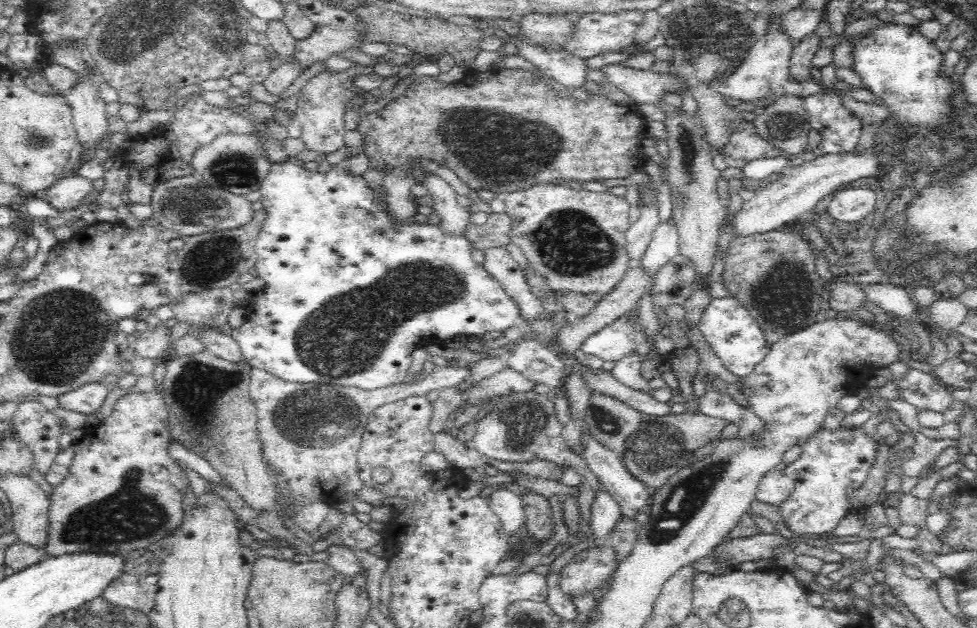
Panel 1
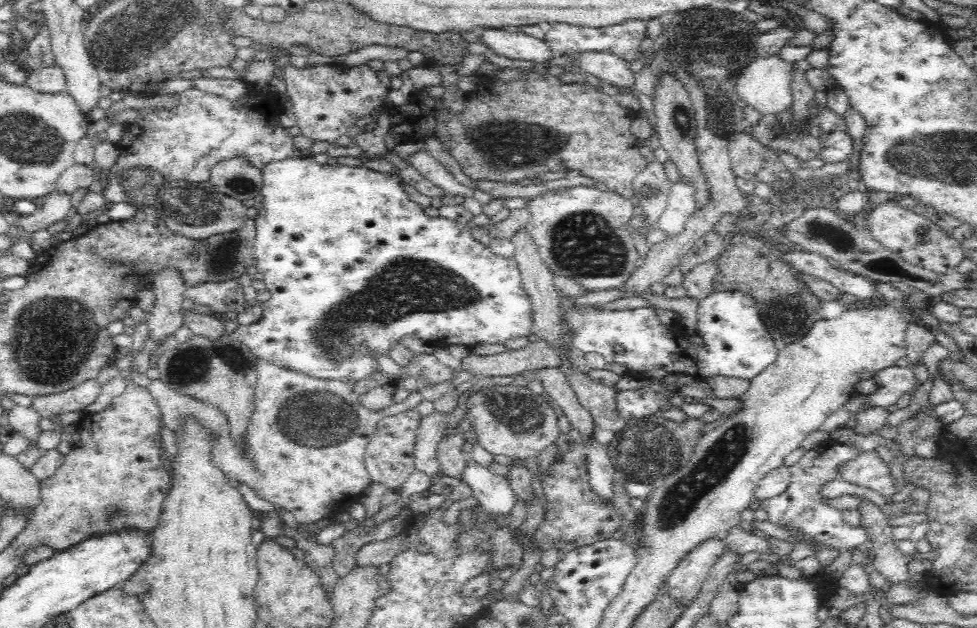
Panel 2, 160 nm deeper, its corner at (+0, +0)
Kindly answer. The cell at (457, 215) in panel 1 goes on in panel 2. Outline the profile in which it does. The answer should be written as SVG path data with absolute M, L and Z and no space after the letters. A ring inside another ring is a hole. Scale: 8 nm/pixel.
M428 151L416 152L410 156L410 162L414 170L418 170L418 174L422 174L426 180L430 180L430 184L434 184L436 188L440 188L444 194L448 196L458 196L458 194L468 194L470 190L454 179L454 176L446 167L436 159L429 156Z

